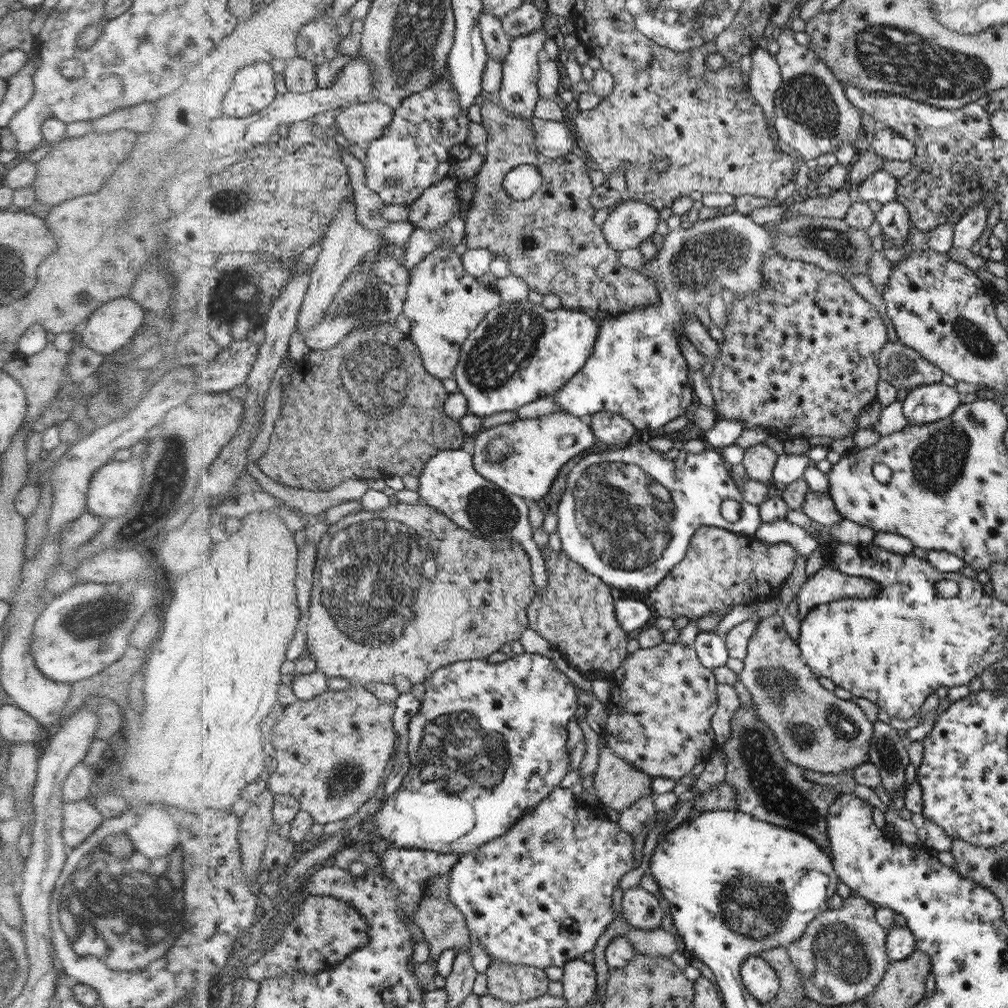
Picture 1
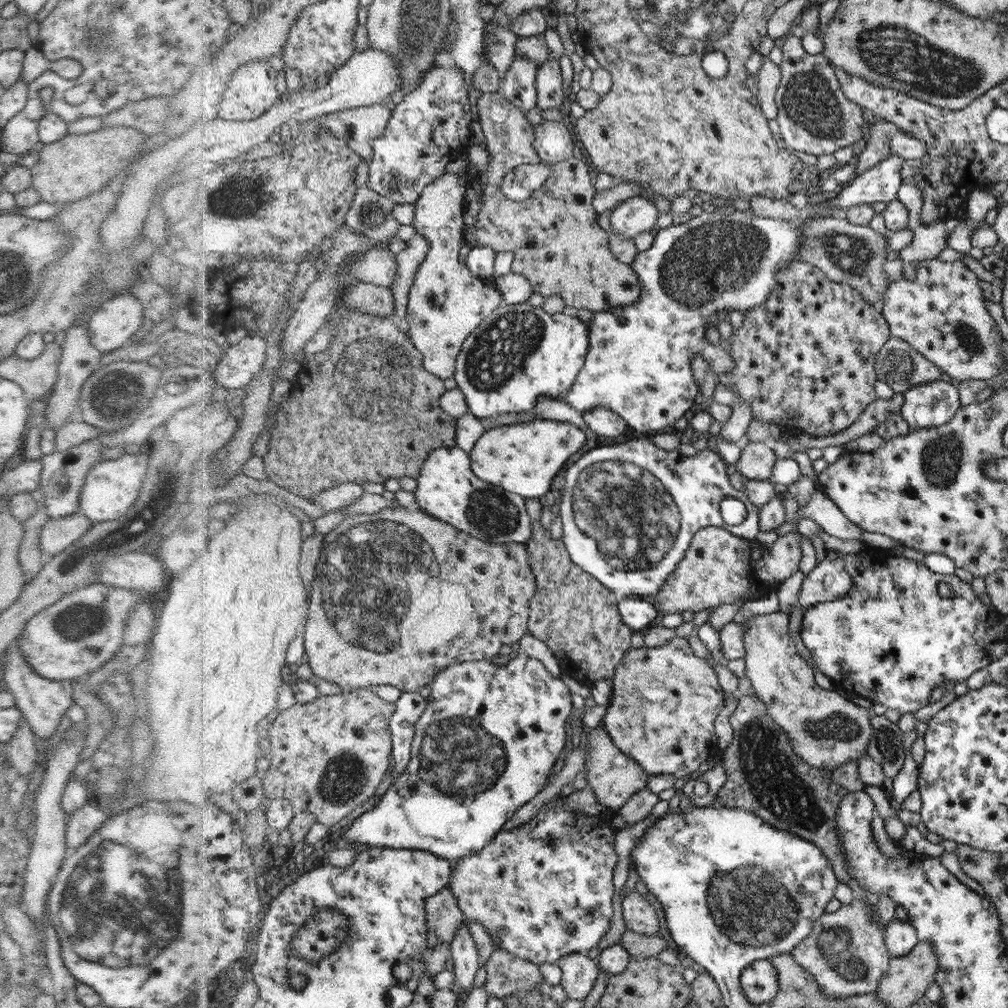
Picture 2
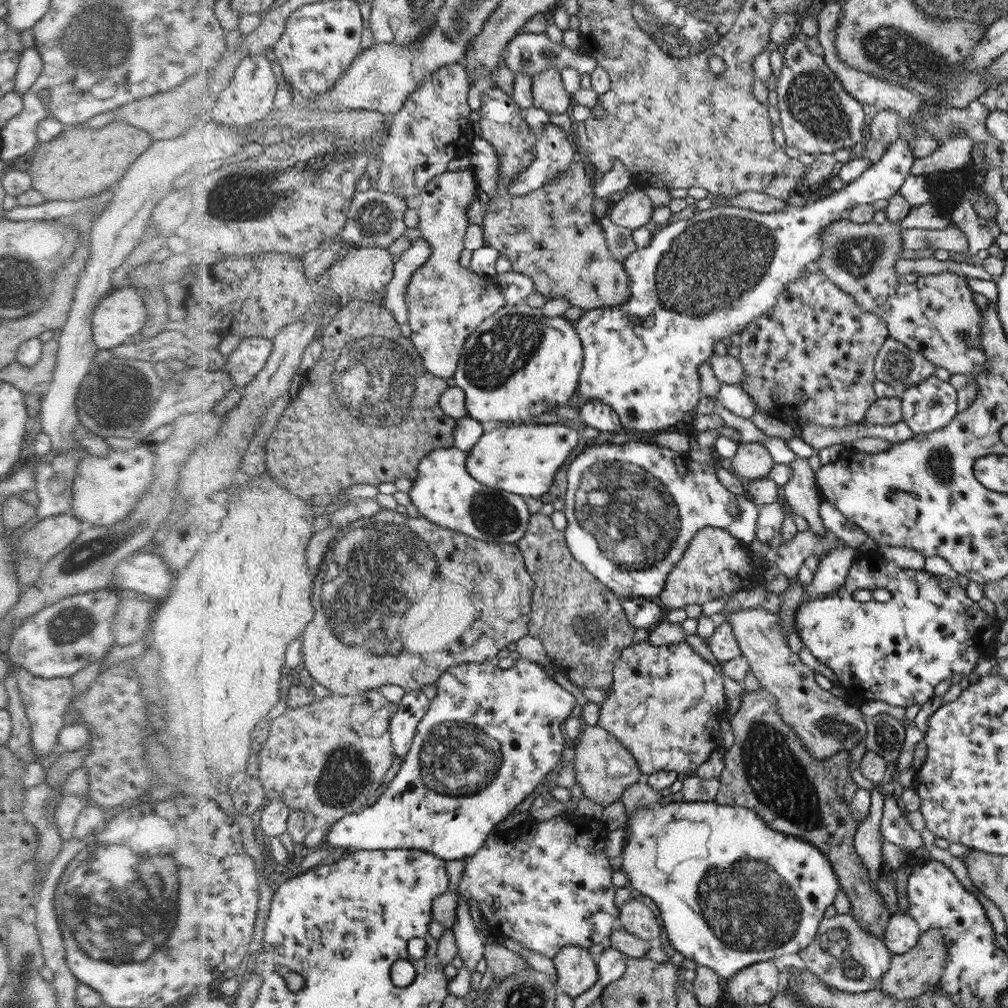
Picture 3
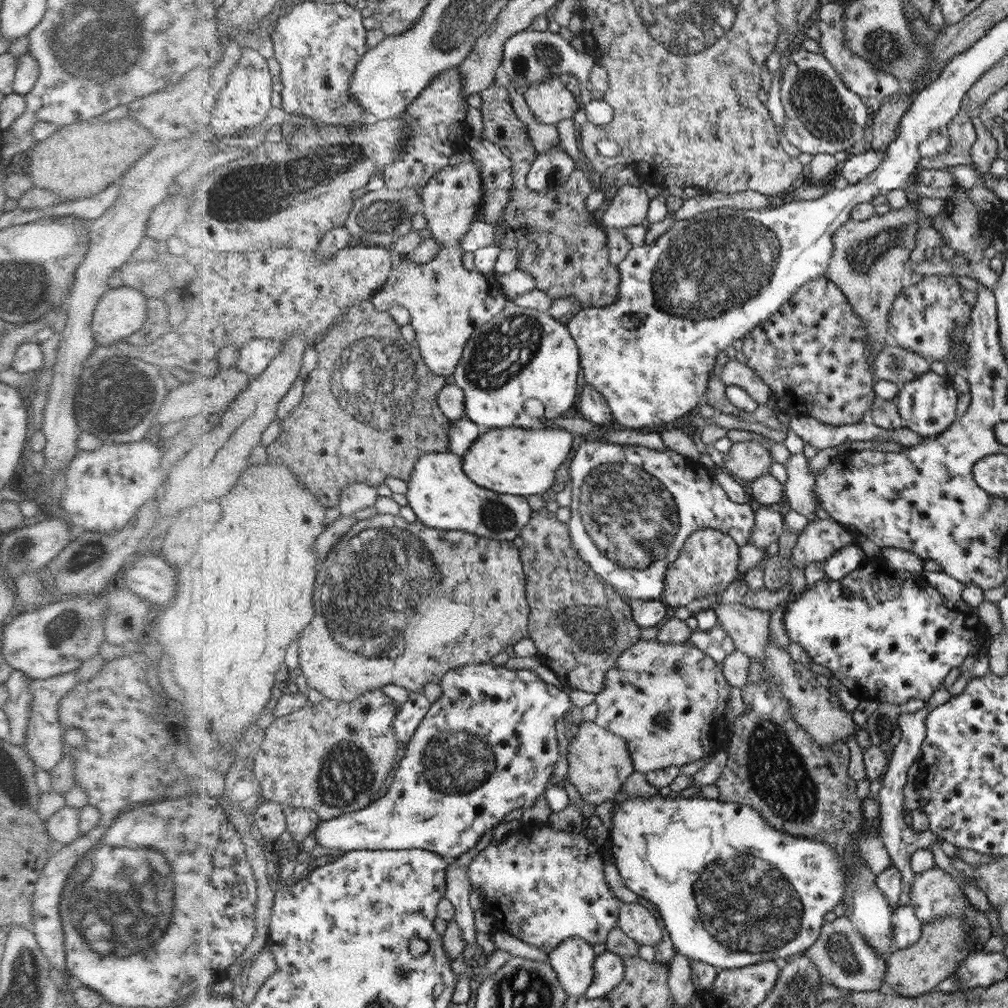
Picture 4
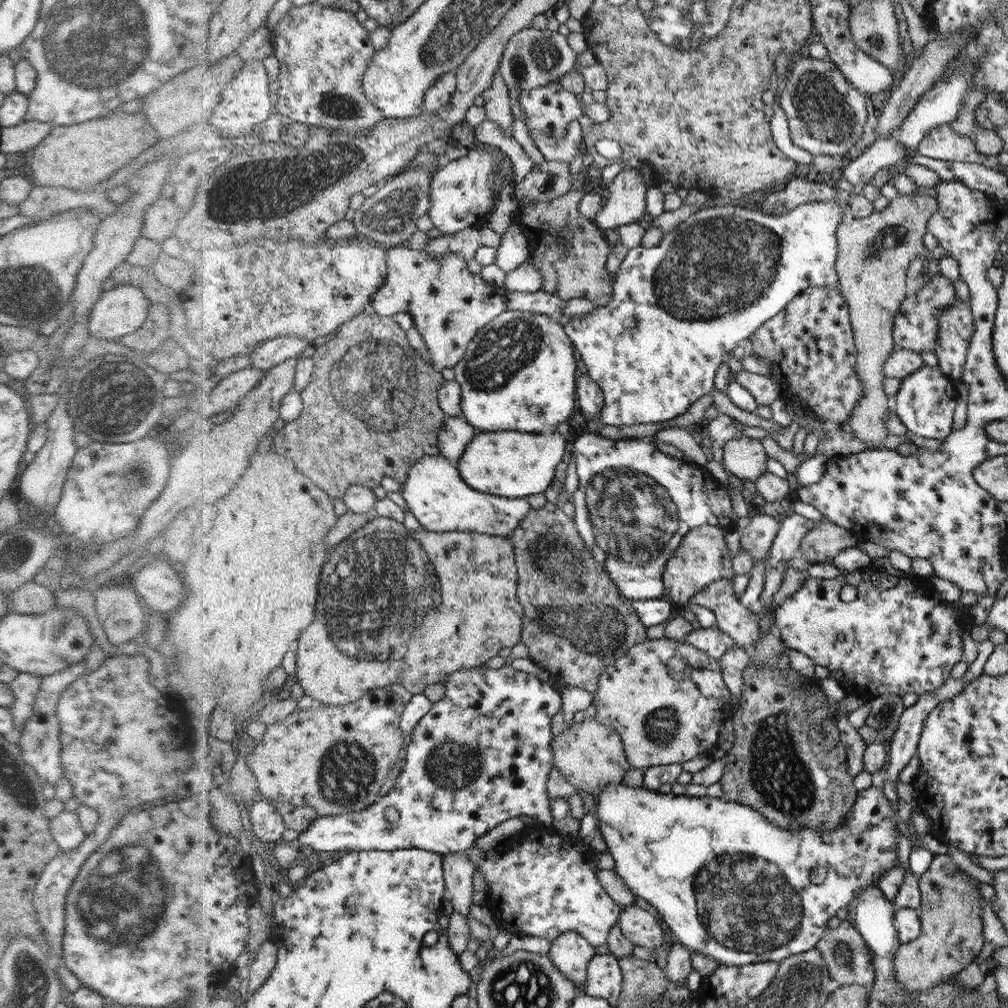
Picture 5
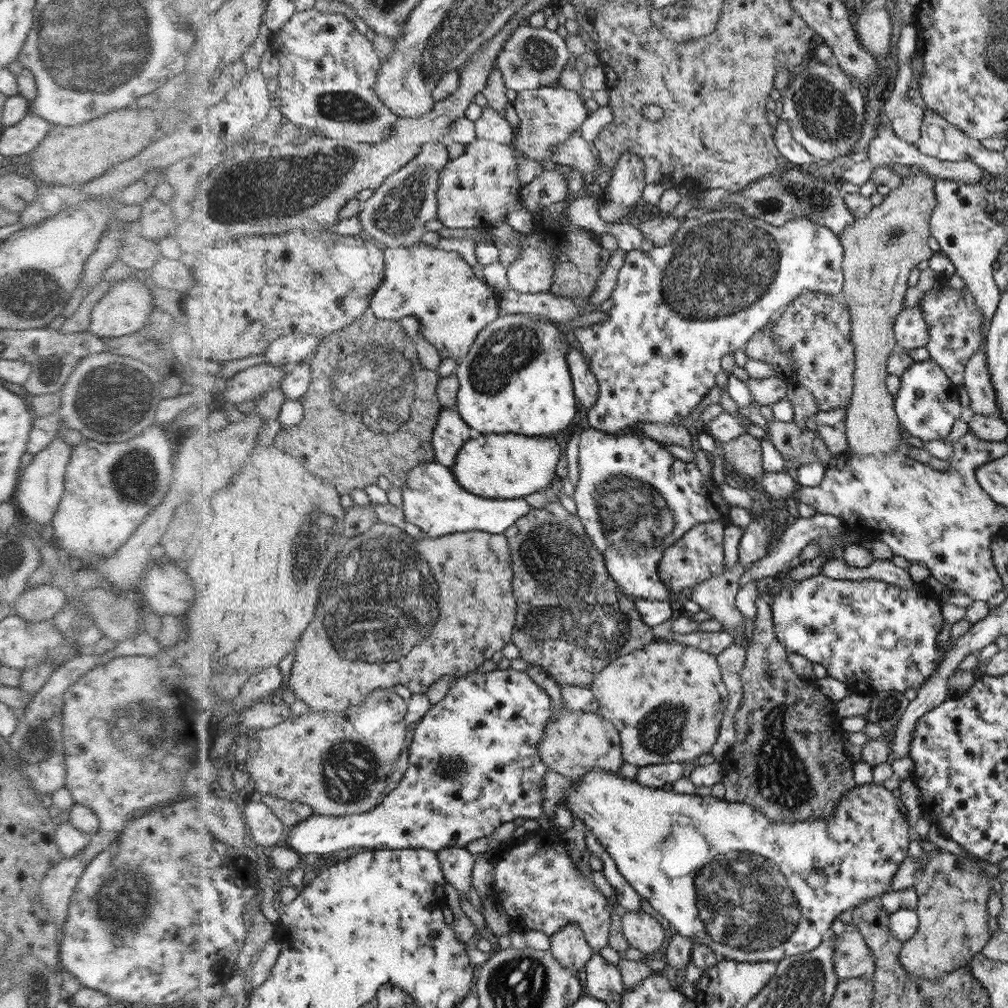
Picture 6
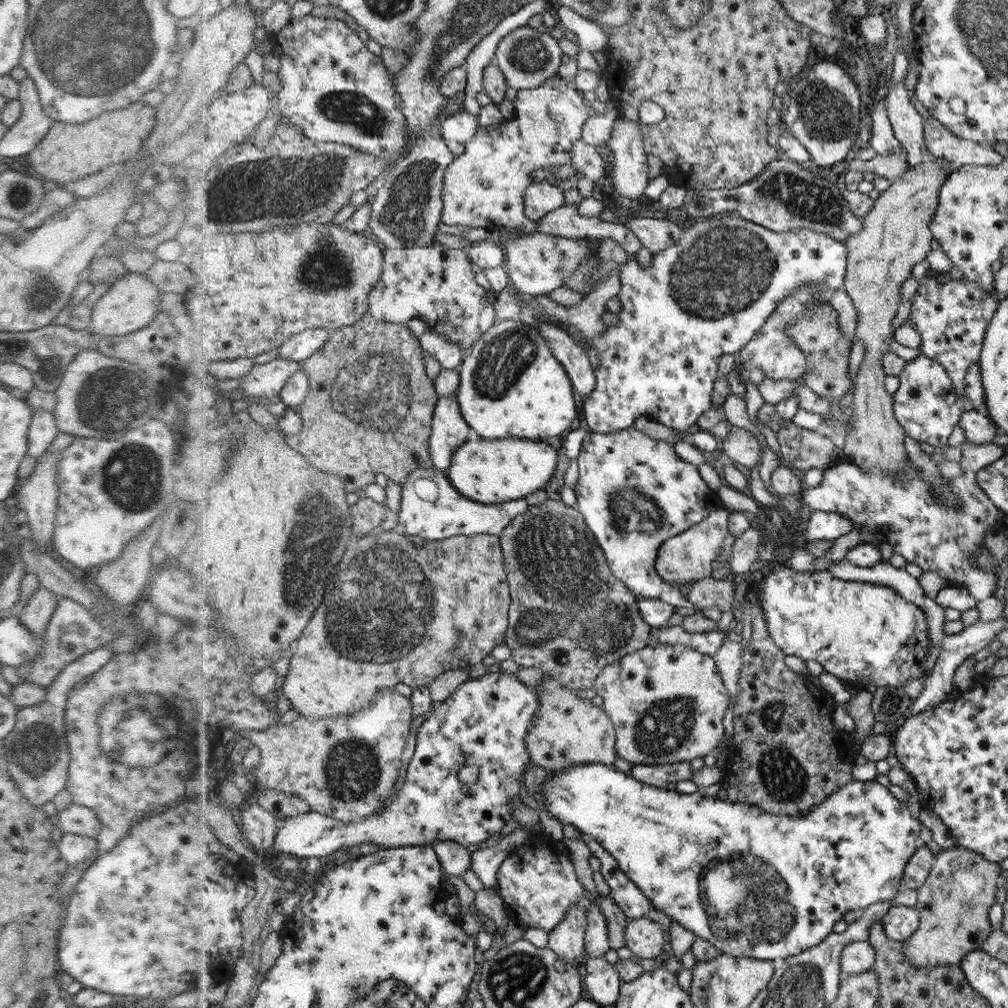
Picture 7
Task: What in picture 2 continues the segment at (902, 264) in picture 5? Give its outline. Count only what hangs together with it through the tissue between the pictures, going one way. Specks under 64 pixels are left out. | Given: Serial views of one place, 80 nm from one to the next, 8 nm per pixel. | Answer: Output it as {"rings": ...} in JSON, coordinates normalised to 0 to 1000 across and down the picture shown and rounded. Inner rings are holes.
{"rings":[[[823,214],[800,218],[795,226],[795,235],[797,241],[791,258],[811,263],[827,279],[838,280],[851,287],[851,291],[855,291],[863,302],[876,301],[883,281],[878,269],[879,254],[883,248],[881,234],[867,230],[862,223],[844,222],[836,214]]]}

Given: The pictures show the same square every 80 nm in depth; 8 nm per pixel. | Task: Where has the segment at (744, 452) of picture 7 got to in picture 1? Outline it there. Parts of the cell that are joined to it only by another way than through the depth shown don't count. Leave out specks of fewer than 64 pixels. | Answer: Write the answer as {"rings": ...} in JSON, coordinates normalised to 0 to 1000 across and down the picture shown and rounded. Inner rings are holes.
{"rings":[[[758,439],[743,442],[735,456],[739,464],[739,475],[763,480],[767,476],[767,464],[771,459],[771,453],[771,449]]]}

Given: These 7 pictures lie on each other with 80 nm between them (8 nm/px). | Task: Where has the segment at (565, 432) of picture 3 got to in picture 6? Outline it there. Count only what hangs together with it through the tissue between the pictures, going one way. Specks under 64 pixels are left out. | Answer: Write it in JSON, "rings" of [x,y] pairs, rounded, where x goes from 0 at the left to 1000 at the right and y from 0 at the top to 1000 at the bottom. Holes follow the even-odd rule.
{"rings":[[[484,431],[466,436],[452,451],[448,467],[458,483],[474,492],[510,496],[542,487],[550,474],[558,446],[552,437],[514,431]]]}

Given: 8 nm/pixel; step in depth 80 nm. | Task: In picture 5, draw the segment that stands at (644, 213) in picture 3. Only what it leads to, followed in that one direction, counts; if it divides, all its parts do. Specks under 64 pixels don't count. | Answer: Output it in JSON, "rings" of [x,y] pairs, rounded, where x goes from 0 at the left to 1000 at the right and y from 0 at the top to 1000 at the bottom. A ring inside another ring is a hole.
{"rings":[[[621,165],[603,184],[605,196],[593,209],[591,223],[597,228],[610,228],[635,219],[642,207],[642,187],[635,170]]]}

